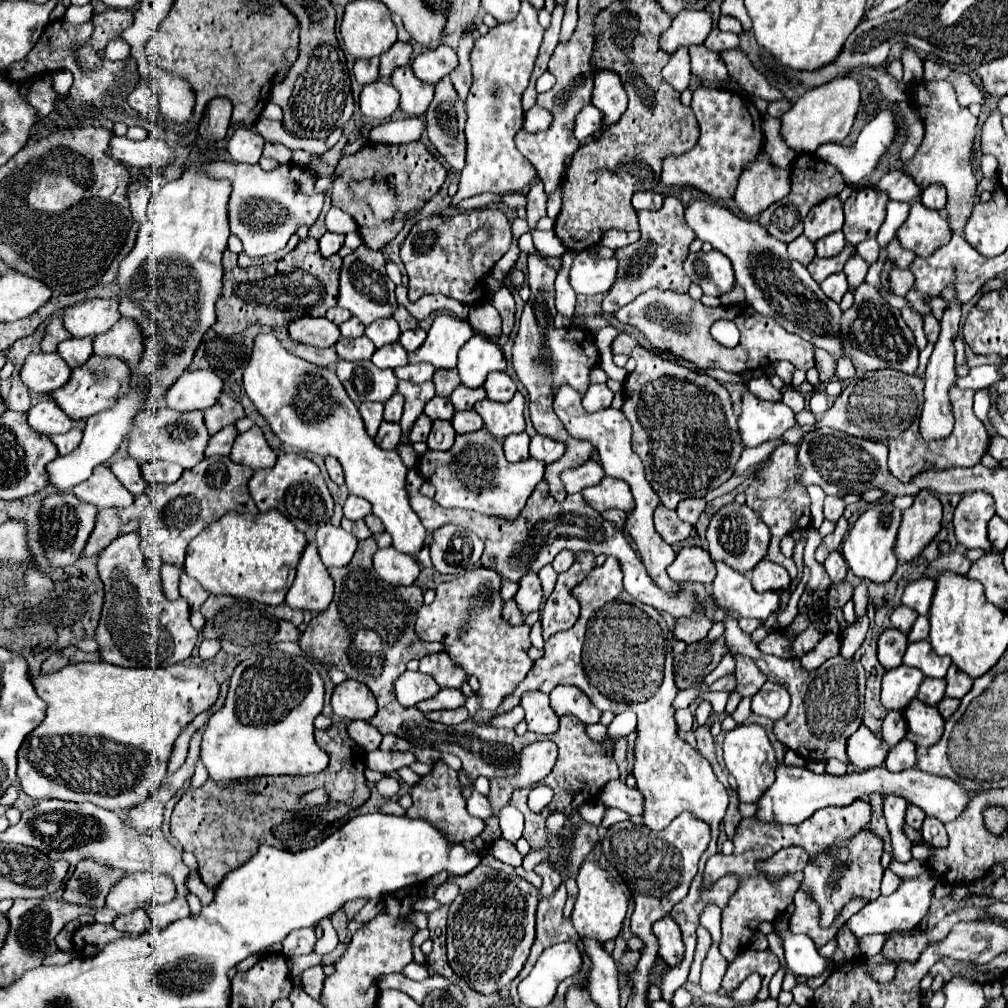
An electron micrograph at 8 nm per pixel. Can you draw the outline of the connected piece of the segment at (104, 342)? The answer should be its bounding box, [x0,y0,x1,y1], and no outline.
[93,318,143,362]

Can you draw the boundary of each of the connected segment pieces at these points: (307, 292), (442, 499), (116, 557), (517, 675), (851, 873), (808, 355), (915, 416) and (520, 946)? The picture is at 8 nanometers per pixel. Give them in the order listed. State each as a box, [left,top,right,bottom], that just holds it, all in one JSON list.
[[213,238,341,336],[419,428,545,520],[95,532,197,668],[415,566,533,710],[801,830,883,926],[617,290,815,372],[815,370,989,482],[447,864,537,994]]

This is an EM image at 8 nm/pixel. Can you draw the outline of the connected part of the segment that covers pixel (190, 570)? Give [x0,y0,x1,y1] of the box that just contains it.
[185,510,305,606]

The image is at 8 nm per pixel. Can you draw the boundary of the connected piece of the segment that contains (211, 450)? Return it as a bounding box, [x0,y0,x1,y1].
[205,426,237,456]

